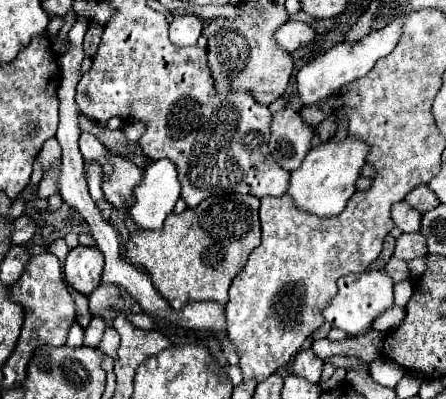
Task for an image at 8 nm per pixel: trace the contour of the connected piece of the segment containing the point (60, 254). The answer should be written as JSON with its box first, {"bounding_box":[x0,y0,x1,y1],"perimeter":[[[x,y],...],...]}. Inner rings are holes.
{"bounding_box":[48,239,68,264],"perimeter":[[[58,239],[58,241],[54,241],[52,245],[48,245],[48,249],[58,257],[59,261],[64,264],[66,261],[66,255],[68,255],[68,245],[64,243],[64,239]]]}

